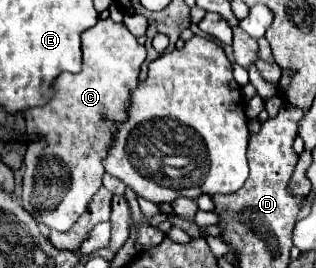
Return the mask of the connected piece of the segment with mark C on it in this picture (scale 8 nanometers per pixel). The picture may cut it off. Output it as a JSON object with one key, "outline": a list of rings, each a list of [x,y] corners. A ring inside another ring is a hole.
{"outline":[[[110,18],[82,34],[84,68],[78,74],[60,74],[56,96],[42,108],[24,112],[26,130],[40,134],[26,150],[26,172],[22,186],[22,208],[52,230],[70,228],[88,208],[90,198],[102,186],[102,156],[110,144],[114,126],[126,120],[130,90],[138,84],[138,72],[146,60],[146,48],[123,23]]]}

